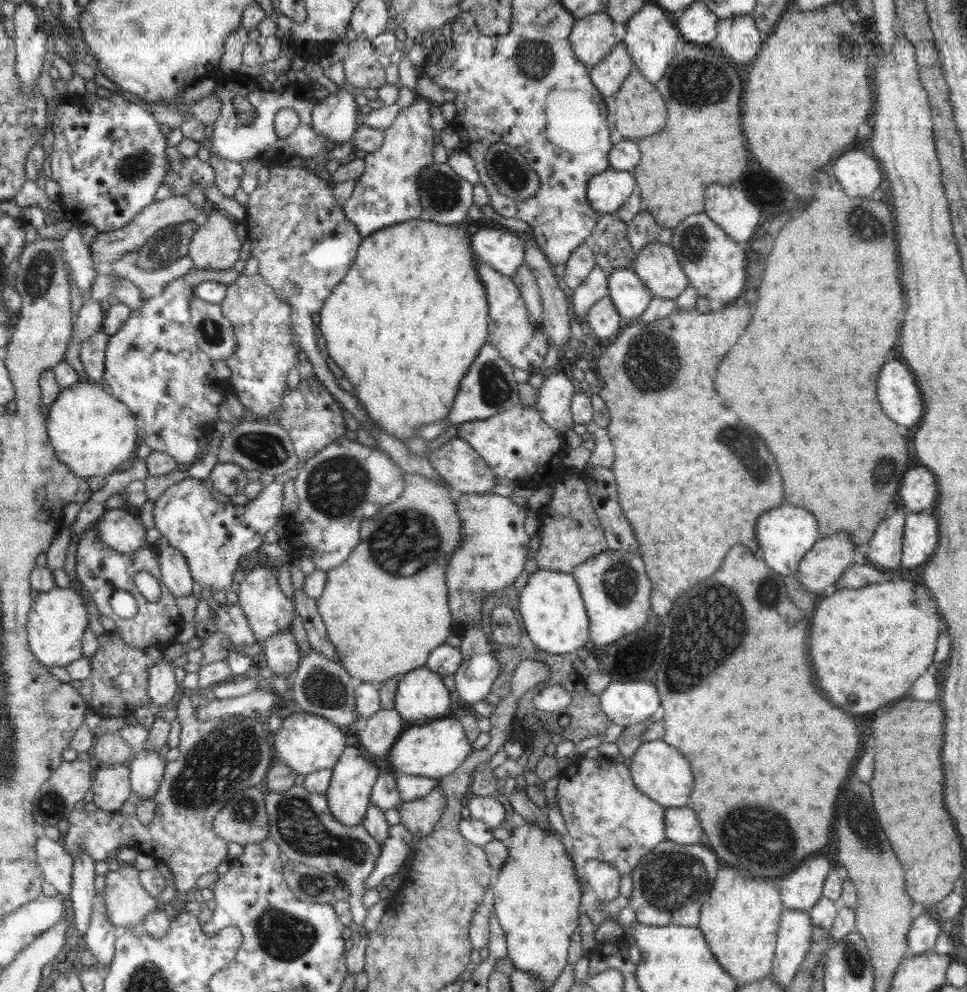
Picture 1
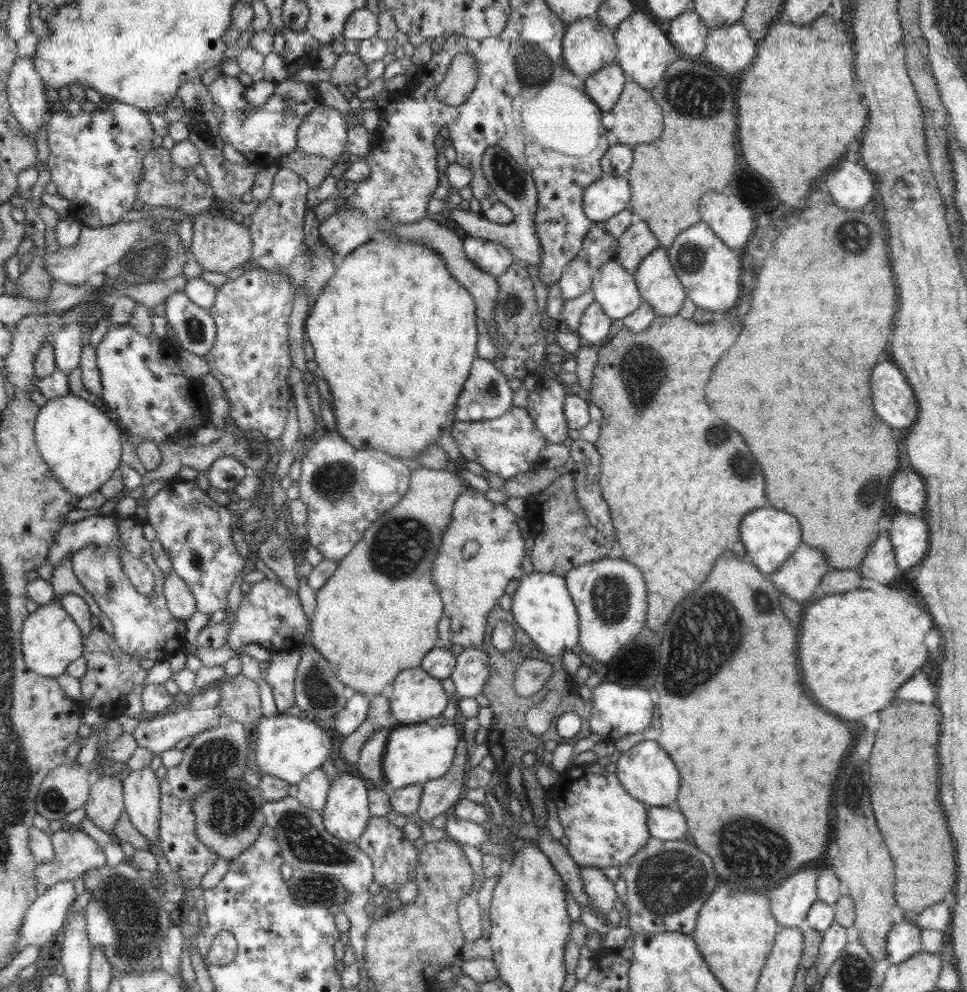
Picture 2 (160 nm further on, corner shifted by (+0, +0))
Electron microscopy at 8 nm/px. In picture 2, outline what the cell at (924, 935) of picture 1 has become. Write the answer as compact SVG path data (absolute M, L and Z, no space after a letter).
M907 919L901 923L894 923L892 930L887 934L885 952L892 964L900 964L913 954L920 952L921 928Z

